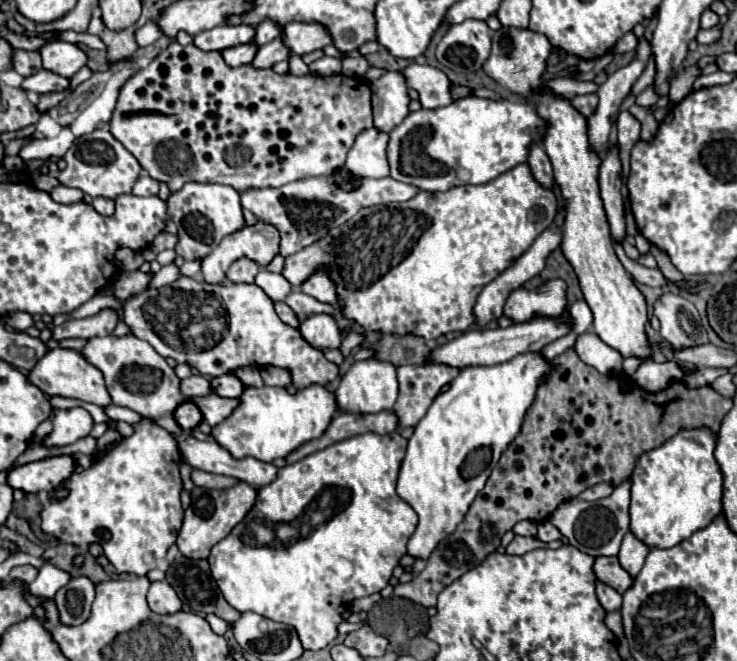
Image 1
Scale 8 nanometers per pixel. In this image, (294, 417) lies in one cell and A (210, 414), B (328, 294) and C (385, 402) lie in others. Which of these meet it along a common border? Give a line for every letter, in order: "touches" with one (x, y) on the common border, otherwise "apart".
A: touches (229, 415)
B: apart
C: touches (334, 402)

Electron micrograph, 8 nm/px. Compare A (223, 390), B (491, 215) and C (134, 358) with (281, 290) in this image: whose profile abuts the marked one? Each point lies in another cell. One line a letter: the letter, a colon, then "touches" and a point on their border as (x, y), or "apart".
A: apart
B: touches (287, 281)
C: apart

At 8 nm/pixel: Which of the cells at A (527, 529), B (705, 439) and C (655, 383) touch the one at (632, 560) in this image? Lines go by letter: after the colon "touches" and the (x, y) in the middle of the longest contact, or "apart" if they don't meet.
A: apart
B: touches (639, 539)
C: apart

